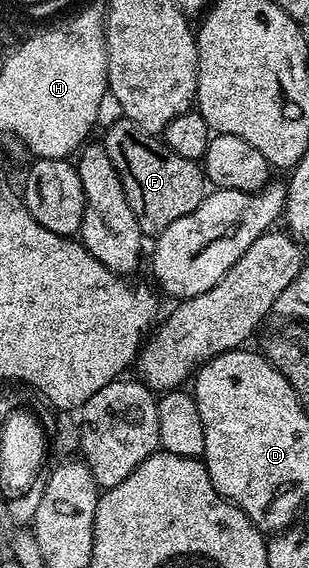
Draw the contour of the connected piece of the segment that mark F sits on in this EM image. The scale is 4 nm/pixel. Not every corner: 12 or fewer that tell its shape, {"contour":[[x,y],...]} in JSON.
{"contour":[[125,120],[105,127],[108,160],[143,235],[206,199],[198,162]]}

